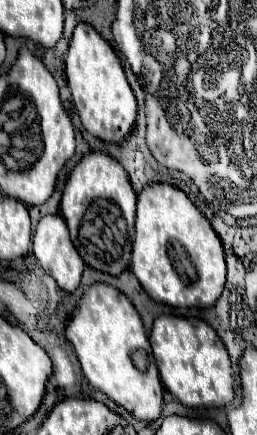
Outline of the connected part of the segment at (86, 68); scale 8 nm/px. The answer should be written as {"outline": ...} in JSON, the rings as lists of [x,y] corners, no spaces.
{"outline":[[[78,23],[74,27],[74,35],[64,65],[66,65],[64,73],[72,93],[72,101],[82,119],[84,129],[106,143],[122,143],[136,123],[138,103],[126,81],[124,69],[114,49],[108,45],[106,39],[102,39],[96,33],[92,25]]]}

